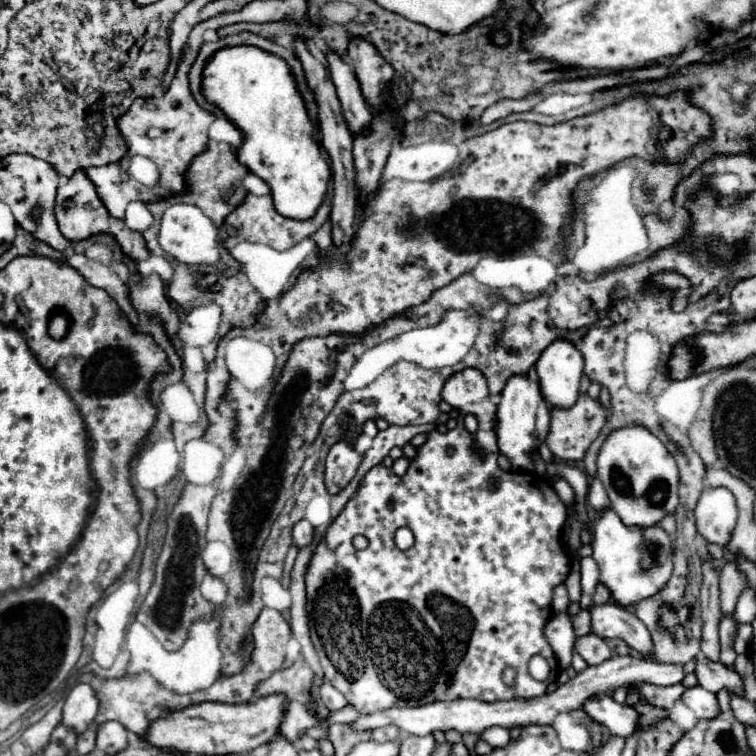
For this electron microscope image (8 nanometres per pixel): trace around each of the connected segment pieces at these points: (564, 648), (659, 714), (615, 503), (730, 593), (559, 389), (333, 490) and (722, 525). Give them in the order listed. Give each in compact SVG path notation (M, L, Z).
M553 614L553 618L545 626L545 634L557 654L559 666L563 670L569 670L571 656L573 656L573 644L575 644L575 634L573 634L569 614Z
M639 702L639 704L635 704L635 710L639 712L639 716L641 716L639 722L641 722L643 726L647 726L647 724L656 722L658 719L662 719L669 715L668 710L655 708L655 706L647 704L647 702Z
M641 426L621 428L605 440L597 458L597 478L605 486L611 508L621 516L623 524L629 526L651 528L667 514L673 514L679 504L679 470L675 458L667 452L659 438Z
M727 562L721 568L721 580L719 580L719 596L721 596L723 614L733 614L733 610L737 606L737 598L743 588L747 588L745 576L737 570L735 562Z
M555 340L537 362L539 388L553 408L571 408L579 398L583 356L567 340Z
M345 440L331 446L325 460L325 486L329 494L339 494L355 476L363 456Z
M727 488L703 490L695 508L697 532L709 542L725 546L737 522L735 496Z

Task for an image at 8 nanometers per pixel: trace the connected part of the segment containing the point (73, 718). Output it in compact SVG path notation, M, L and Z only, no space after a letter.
M77 684L63 704L61 724L75 730L75 734L81 734L89 728L89 724L93 724L97 708L99 702L95 698L95 690L89 684Z

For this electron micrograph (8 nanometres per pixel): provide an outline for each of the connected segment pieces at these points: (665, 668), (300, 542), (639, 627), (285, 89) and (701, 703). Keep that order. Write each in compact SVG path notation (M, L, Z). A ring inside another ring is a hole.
M615 656L615 660L607 660L599 666L589 666L585 672L577 674L573 680L567 684L559 686L555 692L539 696L539 698L529 698L529 700L505 700L505 702L479 702L479 700L451 700L451 702L433 702L427 706L417 706L417 708L401 708L393 706L389 710L373 712L359 716L355 722L349 726L357 732L365 730L375 730L379 726L395 724L407 734L415 736L427 736L433 732L447 732L447 730L457 730L459 734L481 734L483 730L491 726L503 726L507 730L519 726L525 728L529 724L553 724L555 716L561 712L571 712L579 710L585 700L589 700L593 694L603 694L607 690L615 690L621 686L639 686L643 682L647 684L657 684L657 686L671 686L679 684L685 676L683 666L675 664L657 664L657 660L643 660L643 658L633 658L633 656Z
M299 520L293 528L293 540L299 548L309 546L313 542L313 526L307 520Z
M615 602L593 606L591 632L595 636L601 636L603 640L621 638L631 648L635 648L641 656L649 656L653 652L653 640L645 624L641 624L641 620L637 620L633 612L629 612L627 608L621 608Z
M255 46L223 48L205 66L203 94L243 132L243 144L237 150L239 162L269 184L275 210L291 220L315 216L327 194L331 168L313 140L313 124L289 66Z
M693 686L693 688L687 688L681 696L683 704L689 706L697 718L715 718L719 714L719 702L717 702L717 696L701 686Z

